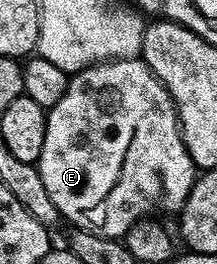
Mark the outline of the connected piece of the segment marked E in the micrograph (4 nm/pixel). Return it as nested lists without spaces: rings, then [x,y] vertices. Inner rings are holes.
[[[141,58],[100,62],[70,77],[63,100],[47,111],[39,169],[43,185],[66,223],[73,222],[69,224],[90,230],[100,238],[118,240],[124,239],[131,224],[150,217],[160,202],[165,210],[180,211],[199,177],[183,144],[175,104],[167,88]]]

